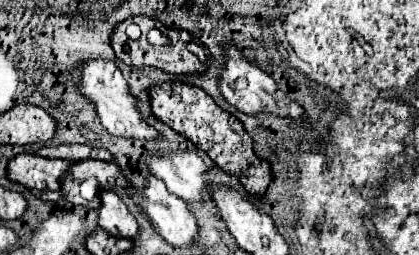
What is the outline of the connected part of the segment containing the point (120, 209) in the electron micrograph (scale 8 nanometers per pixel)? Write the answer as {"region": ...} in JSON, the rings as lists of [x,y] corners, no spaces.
{"region":[[[101,191],[103,207],[99,209],[99,225],[115,237],[133,239],[139,233],[137,219],[115,191]]]}

